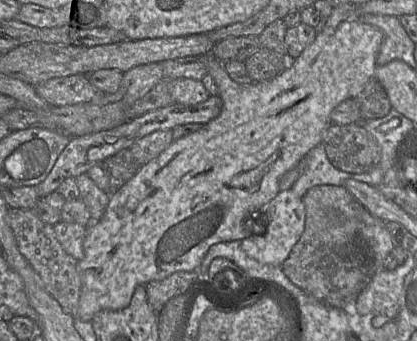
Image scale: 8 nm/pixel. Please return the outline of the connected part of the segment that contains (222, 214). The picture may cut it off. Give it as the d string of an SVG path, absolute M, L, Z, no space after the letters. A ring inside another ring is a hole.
M360 20L344 21L336 28L317 30L315 40L304 49L298 58L288 62L288 67L283 73L271 80L253 82L252 84L238 84L233 81L225 70L224 63L219 61L212 53L208 54L207 74L211 75L216 82L219 88L218 96L223 103L220 114L208 123L203 124L199 130L174 140L156 158L141 166L131 179L110 194L110 201L103 216L87 226L88 229L83 243L84 257L78 263L81 276L81 292L74 318L81 321L92 321L93 317L100 311L122 310L130 304L136 286L164 279L178 271L196 271L212 245L226 241L243 240L254 234L254 228L257 228L257 225L253 222L265 214L267 204L280 192L280 178L296 167L310 150L321 144L327 129L332 125L330 120L332 110L341 102L355 98L363 90L366 83L375 78L376 60L383 39L383 32L379 28Z

